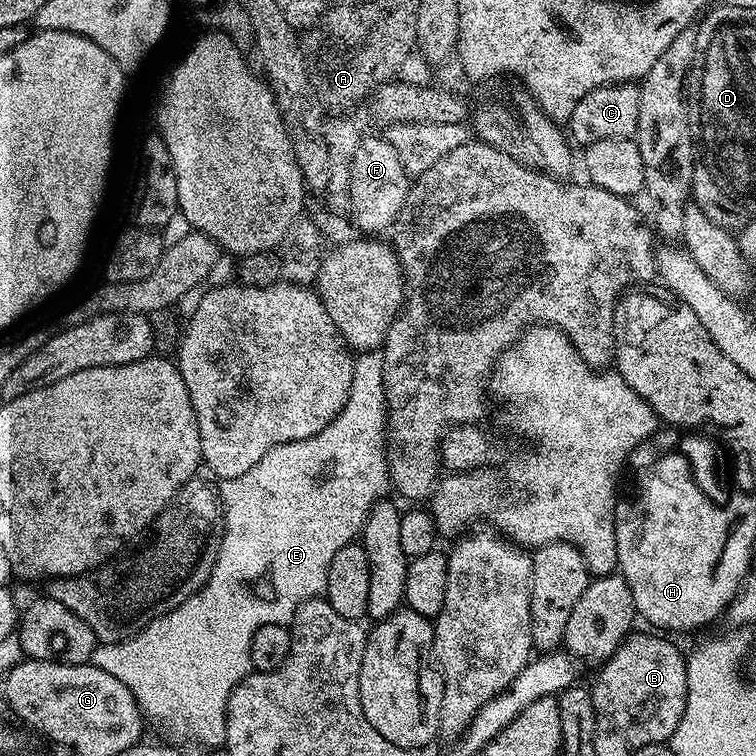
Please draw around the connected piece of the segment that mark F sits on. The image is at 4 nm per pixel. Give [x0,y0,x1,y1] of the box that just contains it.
[350,135,410,234]

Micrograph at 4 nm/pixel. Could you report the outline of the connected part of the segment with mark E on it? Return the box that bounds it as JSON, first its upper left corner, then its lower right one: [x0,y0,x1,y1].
[91,351,390,748]

